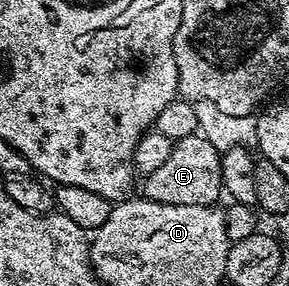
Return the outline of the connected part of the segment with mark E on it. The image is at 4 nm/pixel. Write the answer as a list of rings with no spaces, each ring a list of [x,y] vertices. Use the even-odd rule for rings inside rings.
[[[200,133],[190,135],[172,142],[169,158],[155,170],[149,173],[141,183],[142,194],[146,198],[152,199],[154,203],[164,203],[165,205],[205,205],[210,207],[218,204],[224,194],[223,182],[221,181],[221,152],[207,141]]]

